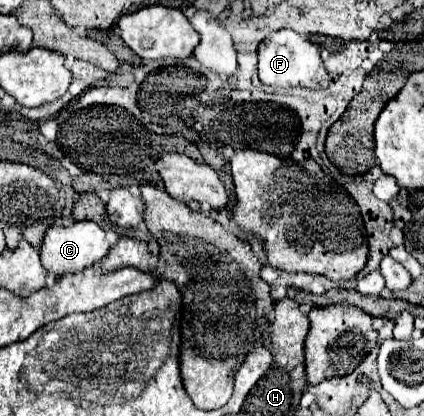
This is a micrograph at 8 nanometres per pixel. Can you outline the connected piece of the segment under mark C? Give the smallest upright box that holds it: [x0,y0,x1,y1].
[40,221,110,277]

